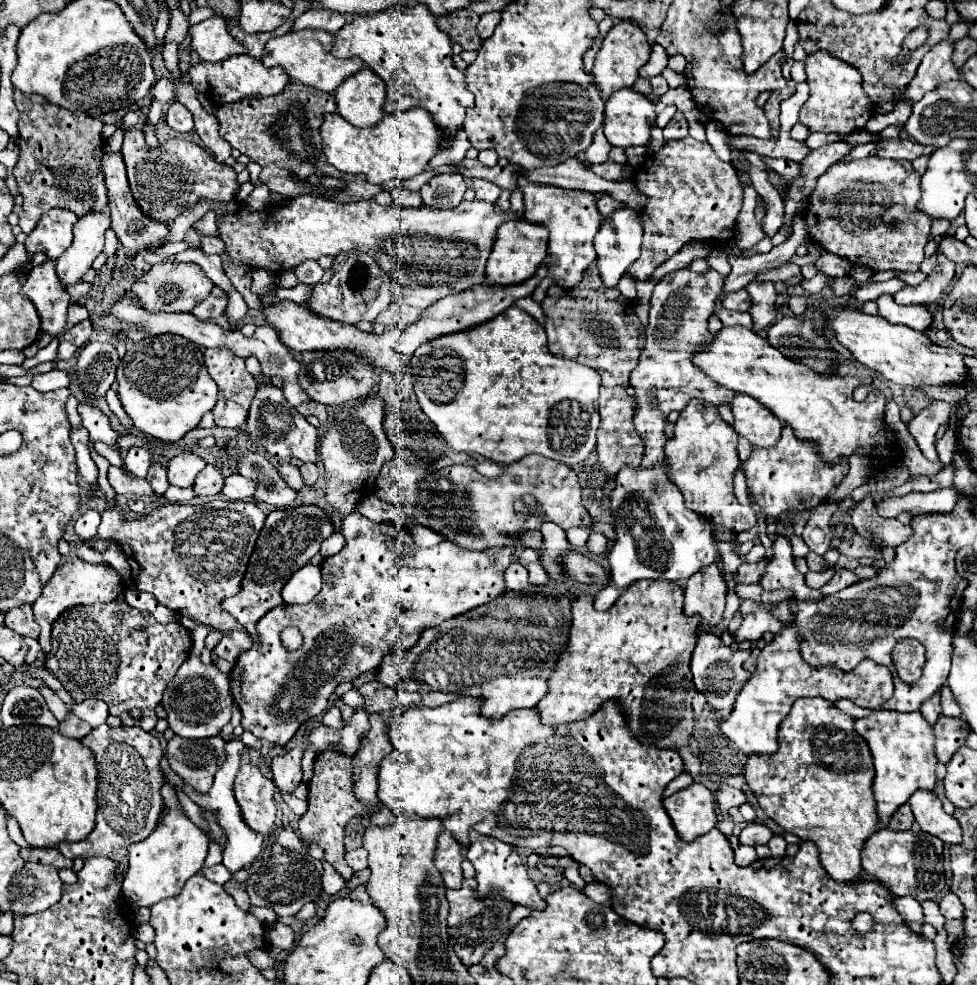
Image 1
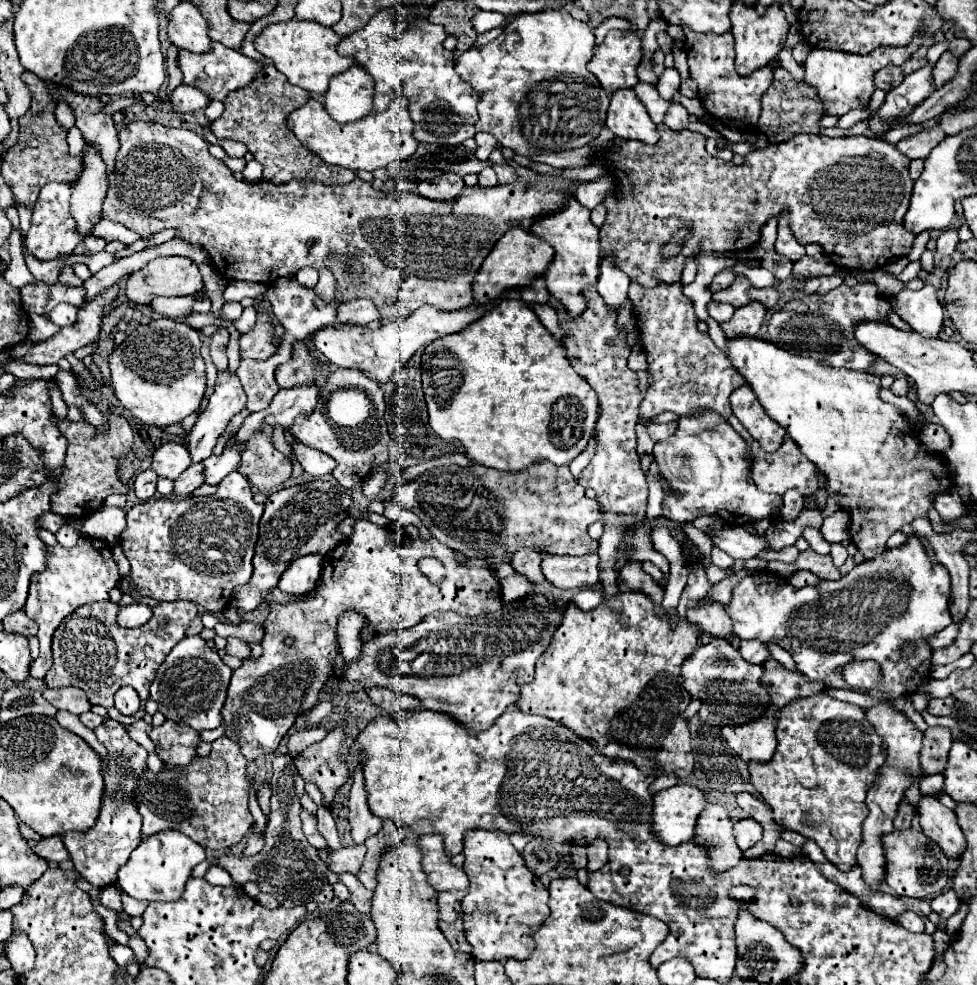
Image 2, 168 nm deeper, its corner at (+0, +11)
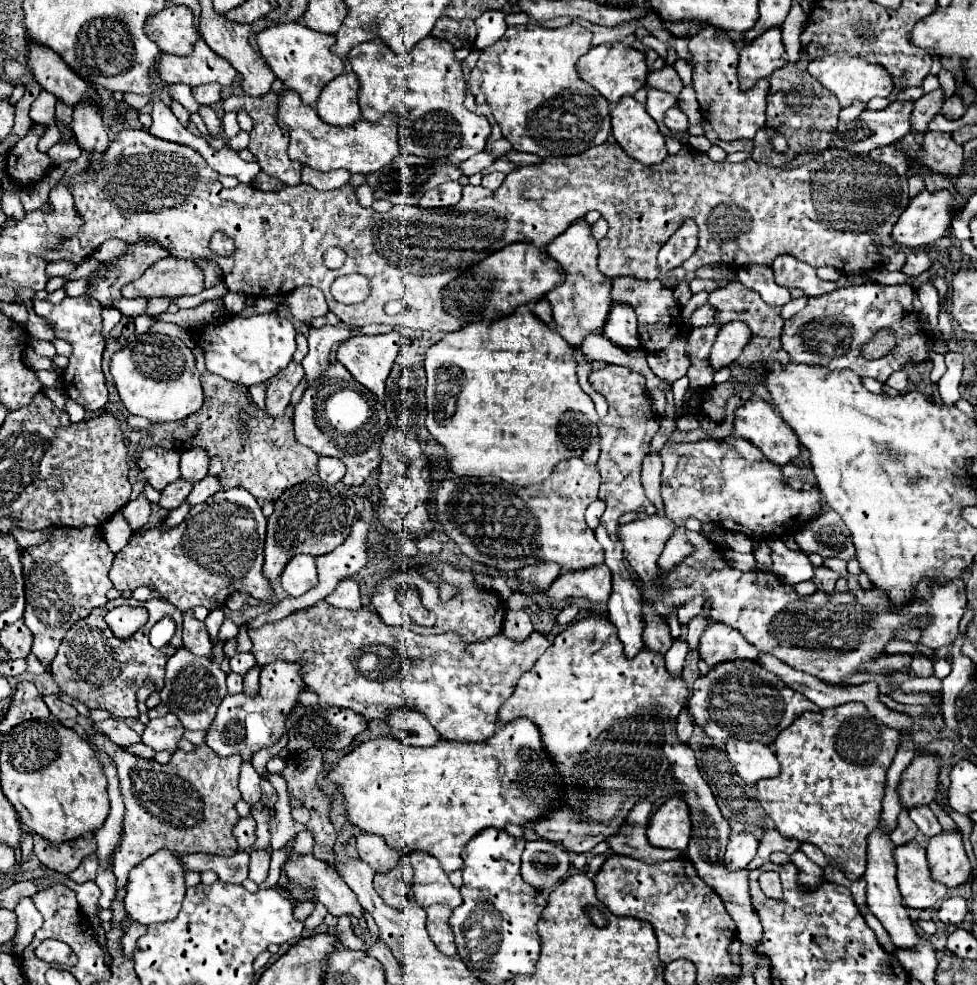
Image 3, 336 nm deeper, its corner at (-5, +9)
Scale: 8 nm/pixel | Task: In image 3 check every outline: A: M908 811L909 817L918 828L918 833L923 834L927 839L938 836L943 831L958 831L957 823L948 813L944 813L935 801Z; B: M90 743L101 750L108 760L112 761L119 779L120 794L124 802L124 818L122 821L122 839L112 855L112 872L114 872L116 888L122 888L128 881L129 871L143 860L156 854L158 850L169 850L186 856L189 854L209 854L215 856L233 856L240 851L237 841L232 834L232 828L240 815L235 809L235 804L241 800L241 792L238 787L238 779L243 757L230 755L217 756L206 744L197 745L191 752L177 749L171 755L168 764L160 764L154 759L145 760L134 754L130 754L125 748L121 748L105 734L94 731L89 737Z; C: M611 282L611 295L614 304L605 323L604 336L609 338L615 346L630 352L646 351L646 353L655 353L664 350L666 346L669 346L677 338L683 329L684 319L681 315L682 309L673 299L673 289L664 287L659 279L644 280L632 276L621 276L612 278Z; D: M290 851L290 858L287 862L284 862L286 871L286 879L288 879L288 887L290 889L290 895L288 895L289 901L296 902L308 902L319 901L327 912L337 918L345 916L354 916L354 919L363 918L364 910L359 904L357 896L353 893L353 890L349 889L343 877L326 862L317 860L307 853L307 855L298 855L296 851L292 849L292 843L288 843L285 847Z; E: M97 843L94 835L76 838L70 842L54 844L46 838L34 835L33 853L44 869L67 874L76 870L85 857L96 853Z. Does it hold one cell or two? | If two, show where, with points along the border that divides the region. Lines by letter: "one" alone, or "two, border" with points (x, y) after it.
A: two, border (928, 804), (936, 817), (944, 830)
B: one
C: two, border (614, 303), (627, 303), (634, 311), (640, 342), (644, 350)
D: one
E: one

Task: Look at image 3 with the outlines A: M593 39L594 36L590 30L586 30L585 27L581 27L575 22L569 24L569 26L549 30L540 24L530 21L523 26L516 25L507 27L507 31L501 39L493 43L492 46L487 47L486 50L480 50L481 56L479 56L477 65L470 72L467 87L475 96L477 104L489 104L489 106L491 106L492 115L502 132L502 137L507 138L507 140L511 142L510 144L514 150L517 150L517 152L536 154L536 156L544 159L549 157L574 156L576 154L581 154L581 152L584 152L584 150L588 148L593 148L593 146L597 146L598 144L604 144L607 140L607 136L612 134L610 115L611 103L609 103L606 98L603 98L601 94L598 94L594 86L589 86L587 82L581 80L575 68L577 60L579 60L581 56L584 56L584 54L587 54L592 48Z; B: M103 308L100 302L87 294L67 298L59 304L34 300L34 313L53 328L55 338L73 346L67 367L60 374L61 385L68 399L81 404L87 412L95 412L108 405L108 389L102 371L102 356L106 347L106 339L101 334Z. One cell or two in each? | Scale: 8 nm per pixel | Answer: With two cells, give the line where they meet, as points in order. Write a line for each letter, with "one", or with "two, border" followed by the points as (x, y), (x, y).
A: one
B: one

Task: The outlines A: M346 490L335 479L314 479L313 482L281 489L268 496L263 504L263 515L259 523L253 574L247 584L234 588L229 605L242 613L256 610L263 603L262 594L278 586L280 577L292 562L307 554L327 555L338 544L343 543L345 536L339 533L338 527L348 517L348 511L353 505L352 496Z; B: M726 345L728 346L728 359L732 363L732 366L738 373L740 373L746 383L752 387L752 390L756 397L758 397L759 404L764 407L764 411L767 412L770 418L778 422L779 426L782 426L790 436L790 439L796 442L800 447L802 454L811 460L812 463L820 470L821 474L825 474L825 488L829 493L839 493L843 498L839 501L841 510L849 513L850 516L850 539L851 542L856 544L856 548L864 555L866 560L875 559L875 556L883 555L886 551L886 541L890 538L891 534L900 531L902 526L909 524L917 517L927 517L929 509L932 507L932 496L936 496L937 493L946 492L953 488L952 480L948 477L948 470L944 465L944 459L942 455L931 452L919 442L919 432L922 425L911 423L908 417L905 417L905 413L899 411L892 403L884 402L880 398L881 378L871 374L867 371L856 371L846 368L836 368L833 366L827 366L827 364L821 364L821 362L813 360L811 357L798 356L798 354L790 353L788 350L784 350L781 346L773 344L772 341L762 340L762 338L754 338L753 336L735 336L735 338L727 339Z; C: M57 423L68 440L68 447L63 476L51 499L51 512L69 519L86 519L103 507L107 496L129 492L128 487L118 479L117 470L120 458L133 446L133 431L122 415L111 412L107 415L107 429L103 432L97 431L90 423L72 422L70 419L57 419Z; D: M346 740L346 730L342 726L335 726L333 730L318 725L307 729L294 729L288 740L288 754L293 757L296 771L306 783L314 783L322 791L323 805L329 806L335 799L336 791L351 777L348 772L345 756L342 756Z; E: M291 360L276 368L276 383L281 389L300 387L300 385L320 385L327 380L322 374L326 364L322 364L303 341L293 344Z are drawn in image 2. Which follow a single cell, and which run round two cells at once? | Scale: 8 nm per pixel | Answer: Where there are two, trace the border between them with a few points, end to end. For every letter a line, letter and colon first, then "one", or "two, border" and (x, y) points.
A: one
B: one
C: one
D: two, border (331, 731), (320, 741), (315, 741), (292, 756)
E: one

